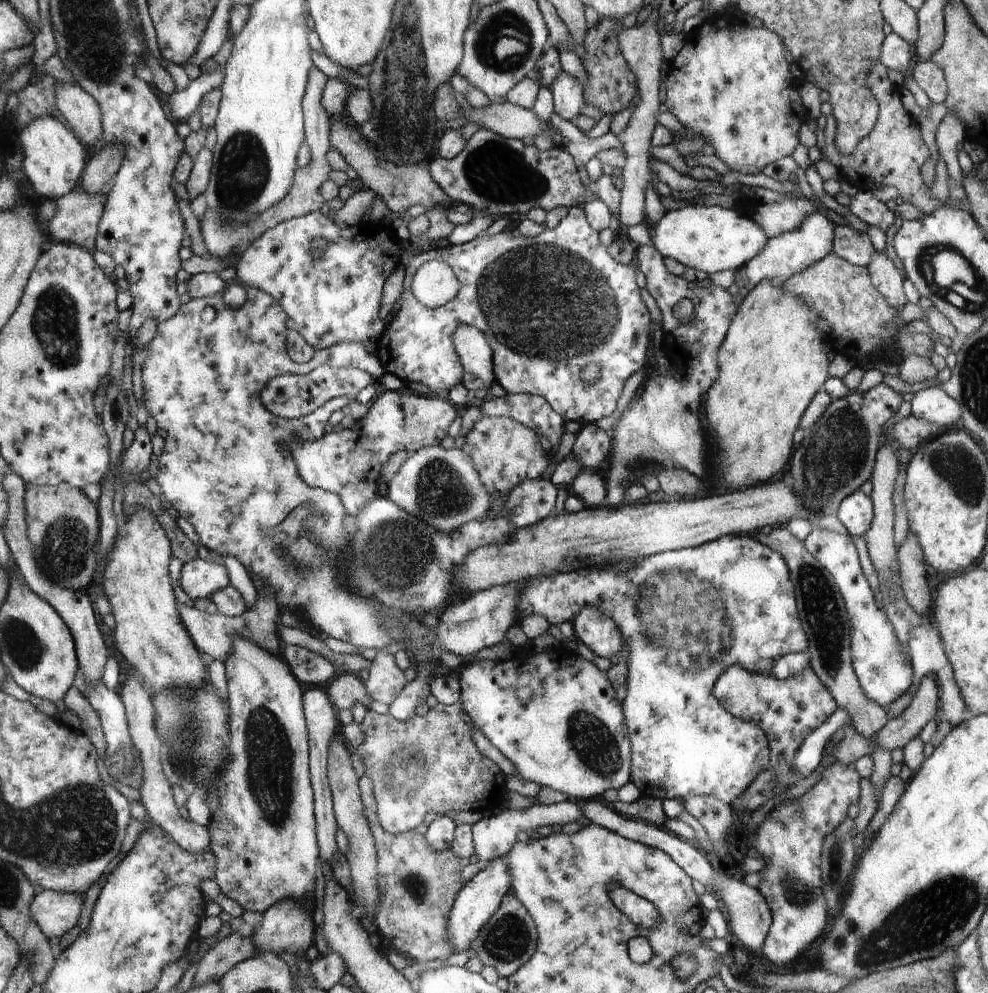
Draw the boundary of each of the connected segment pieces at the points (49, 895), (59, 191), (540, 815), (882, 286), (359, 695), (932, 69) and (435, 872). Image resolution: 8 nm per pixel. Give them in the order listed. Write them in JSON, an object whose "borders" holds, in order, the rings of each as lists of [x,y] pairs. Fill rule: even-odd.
{"borders":[[[[46,889],[37,896],[31,909],[34,918],[49,938],[64,938],[80,922],[84,898],[81,894]]],[[[44,115],[31,122],[22,132],[22,148],[25,152],[24,172],[30,180],[34,194],[40,201],[59,200],[82,186],[83,176],[88,167],[88,154],[80,137],[72,132],[56,116]]],[[[566,800],[553,805],[532,804],[525,811],[513,811],[505,808],[500,815],[489,815],[471,825],[472,838],[475,846],[474,860],[491,862],[495,858],[504,857],[518,841],[518,832],[529,834],[536,831],[539,826],[552,826],[553,824],[568,824],[576,822],[583,816],[579,804],[574,800]]],[[[876,254],[870,259],[868,266],[870,276],[872,277],[872,284],[874,284],[878,292],[895,309],[901,309],[906,304],[906,296],[902,290],[902,276],[896,270],[896,266],[886,258],[885,254]]],[[[353,672],[341,673],[330,684],[327,694],[336,710],[351,710],[356,702],[370,708],[373,701],[367,693],[364,682],[358,679]]],[[[932,60],[914,64],[912,74],[932,103],[944,103],[948,87],[943,70]]],[[[364,775],[361,778],[361,800],[376,838],[377,868],[380,870],[377,883],[381,900],[375,924],[379,932],[392,940],[396,950],[408,954],[415,962],[430,960],[440,963],[453,952],[448,940],[448,924],[457,894],[466,883],[462,876],[461,858],[451,848],[436,850],[425,835],[415,829],[401,835],[386,832],[377,816],[374,793],[373,782]]]]}

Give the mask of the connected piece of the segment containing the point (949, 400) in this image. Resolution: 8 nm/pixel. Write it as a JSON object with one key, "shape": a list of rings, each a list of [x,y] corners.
{"shape":[[[940,386],[924,388],[911,401],[911,414],[940,426],[960,420],[960,404]]]}

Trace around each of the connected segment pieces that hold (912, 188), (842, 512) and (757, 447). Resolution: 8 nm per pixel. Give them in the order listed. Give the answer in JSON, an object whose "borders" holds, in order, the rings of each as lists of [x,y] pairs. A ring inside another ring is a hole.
{"borders":[[[[878,63],[872,69],[868,76],[868,85],[880,105],[880,114],[877,116],[876,126],[868,136],[861,140],[852,155],[846,155],[840,151],[836,143],[837,117],[833,114],[827,116],[826,140],[824,147],[820,148],[821,160],[828,160],[837,166],[842,178],[856,186],[858,190],[868,191],[874,189],[875,186],[894,186],[898,189],[904,202],[927,209],[930,215],[943,206],[956,207],[957,209],[967,208],[967,194],[961,181],[949,177],[948,198],[940,200],[931,195],[930,188],[932,186],[927,186],[920,176],[920,166],[928,158],[928,148],[920,138],[920,130],[918,130],[916,120],[912,120],[904,112],[902,102],[900,102],[903,95],[900,94],[900,86],[895,85],[889,79],[889,71],[885,65]],[[918,195],[922,200],[915,200],[915,196]]],[[[858,491],[842,502],[836,515],[850,535],[864,537],[872,526],[872,501]]],[[[765,280],[758,283],[748,294],[739,300],[739,310],[737,311],[736,318],[730,323],[729,332],[726,335],[725,342],[722,344],[722,348],[719,349],[719,378],[718,384],[711,385],[710,396],[706,396],[706,418],[708,418],[708,426],[710,430],[714,432],[714,440],[716,440],[716,448],[718,454],[720,454],[720,476],[722,476],[722,491],[724,490],[736,490],[746,487],[758,486],[758,482],[770,482],[770,478],[780,472],[790,456],[792,456],[792,434],[794,430],[798,428],[798,422],[804,414],[806,407],[812,402],[818,388],[828,380],[828,356],[820,344],[820,334],[818,334],[818,326],[816,326],[816,320],[818,320],[817,312],[811,309],[804,299],[801,299],[798,295],[795,295],[792,291],[789,291],[786,287],[780,287],[775,285],[771,280]]]]}

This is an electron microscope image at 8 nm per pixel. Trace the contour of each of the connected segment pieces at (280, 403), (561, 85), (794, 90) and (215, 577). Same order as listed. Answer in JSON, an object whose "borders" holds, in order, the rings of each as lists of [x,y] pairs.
{"borders":[[[[321,365],[305,375],[285,374],[270,379],[261,390],[262,400],[266,400],[266,408],[276,416],[295,419],[308,415],[325,402],[336,397],[363,398],[369,396],[375,385],[371,371],[358,367],[331,367]]],[[[563,68],[549,89],[553,96],[555,112],[564,120],[574,121],[580,115],[580,108],[586,104],[581,82]]],[[[717,19],[702,21],[692,38],[673,58],[667,74],[665,104],[691,134],[698,132],[712,146],[712,153],[734,172],[758,174],[767,164],[790,156],[800,145],[799,130],[808,119],[802,110],[799,85],[794,84],[790,63],[784,57],[785,44],[766,27],[733,25]]],[[[200,557],[185,563],[182,569],[181,586],[190,598],[197,599],[212,599],[214,594],[219,590],[229,587],[230,571],[222,562],[208,562]]]]}

